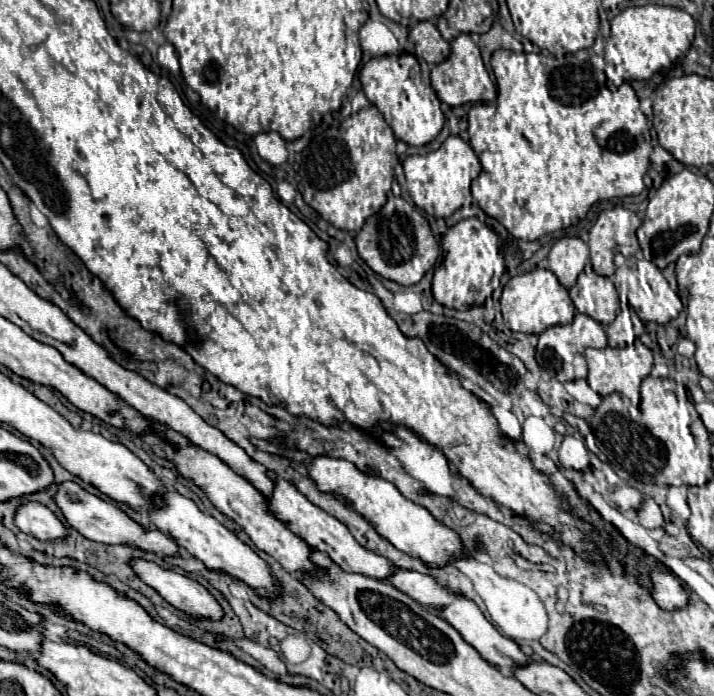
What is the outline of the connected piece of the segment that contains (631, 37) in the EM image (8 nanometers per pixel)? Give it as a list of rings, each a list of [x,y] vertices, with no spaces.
[[[647,4],[647,6],[627,8],[627,10],[619,12],[611,20],[611,40],[615,42],[617,50],[621,52],[625,70],[629,72],[629,76],[633,80],[649,80],[655,72],[659,72],[663,68],[669,68],[675,60],[683,58],[687,54],[691,42],[693,42],[693,36],[695,36],[695,20],[685,10],[671,8],[671,6],[653,6],[653,4]]]

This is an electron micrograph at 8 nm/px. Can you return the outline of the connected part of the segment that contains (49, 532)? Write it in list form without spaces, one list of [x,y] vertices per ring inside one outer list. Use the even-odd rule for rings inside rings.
[[[23,502],[15,510],[15,524],[21,532],[39,540],[59,540],[67,534],[61,520],[39,502]]]

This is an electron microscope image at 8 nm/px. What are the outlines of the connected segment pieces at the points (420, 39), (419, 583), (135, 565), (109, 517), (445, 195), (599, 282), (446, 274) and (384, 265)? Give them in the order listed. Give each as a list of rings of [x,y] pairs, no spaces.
[[[419,22],[409,32],[409,40],[415,44],[415,56],[423,58],[427,64],[443,62],[451,48],[445,42],[433,22]]]
[[[397,568],[393,576],[387,578],[387,582],[391,586],[395,586],[397,590],[401,590],[403,594],[411,596],[413,600],[417,600],[419,604],[423,604],[425,608],[433,608],[441,618],[445,618],[459,634],[461,638],[471,644],[487,662],[495,664],[495,666],[501,666],[501,668],[511,668],[511,664],[519,664],[519,660],[527,660],[527,656],[519,650],[519,646],[511,640],[511,638],[505,638],[503,634],[499,634],[495,630],[495,626],[483,616],[483,612],[479,610],[479,606],[465,598],[463,594],[457,594],[445,586],[441,586],[433,576],[429,574],[421,574],[421,572],[415,572],[415,570],[405,570],[405,568]]]
[[[131,558],[129,566],[147,586],[155,588],[175,608],[199,618],[219,620],[223,616],[221,606],[197,580],[161,568],[157,562],[143,558]]]
[[[77,482],[59,484],[57,494],[53,496],[53,502],[59,506],[65,520],[87,540],[95,540],[95,542],[103,542],[103,544],[125,544],[127,542],[141,550],[165,554],[165,556],[171,556],[177,552],[177,544],[173,540],[167,540],[167,536],[163,536],[159,530],[155,530],[155,528],[151,532],[145,530],[143,526],[133,522],[123,510],[119,510],[115,504],[105,502],[103,498],[99,498],[95,494],[89,494]]]
[[[449,136],[439,150],[423,156],[407,156],[403,162],[407,190],[413,202],[433,218],[449,218],[471,196],[471,180],[479,176],[481,164],[473,148],[459,136]]]
[[[591,264],[579,274],[577,284],[569,290],[569,296],[577,312],[591,316],[603,326],[609,326],[619,310],[619,296],[611,278],[595,274]]]
[[[467,218],[457,222],[441,240],[443,262],[433,276],[433,296],[439,304],[455,310],[467,310],[481,306],[499,288],[501,276],[505,272],[503,254],[499,250],[499,238],[477,218]]]
[[[389,196],[385,206],[365,220],[365,226],[355,236],[355,244],[359,256],[373,272],[401,286],[417,284],[439,258],[439,244],[427,220],[399,196]]]

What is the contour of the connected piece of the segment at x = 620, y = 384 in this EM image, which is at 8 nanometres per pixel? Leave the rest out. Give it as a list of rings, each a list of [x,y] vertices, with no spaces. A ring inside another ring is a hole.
[[[631,344],[627,348],[603,348],[603,350],[595,350],[595,348],[587,348],[585,350],[585,360],[589,366],[589,376],[587,376],[587,384],[601,396],[609,396],[613,392],[619,392],[623,396],[627,396],[631,400],[633,406],[639,406],[639,386],[641,380],[651,372],[653,368],[653,354],[649,348],[645,348],[643,344]]]

